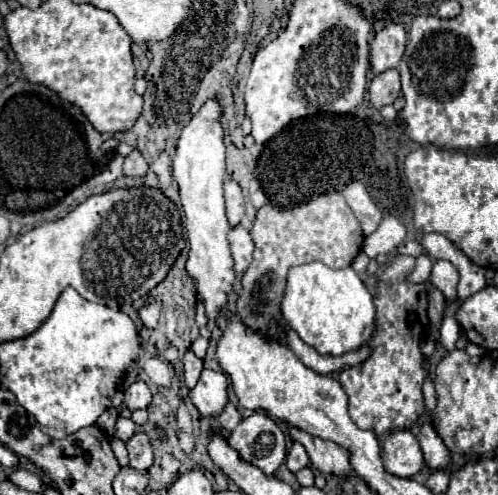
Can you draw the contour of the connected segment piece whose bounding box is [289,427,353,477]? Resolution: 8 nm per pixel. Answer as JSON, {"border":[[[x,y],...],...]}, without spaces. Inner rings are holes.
{"border":[[[289,427],[289,433],[295,441],[299,441],[313,463],[315,469],[319,469],[325,475],[337,475],[337,477],[349,477],[353,473],[353,467],[349,463],[349,451],[333,441],[323,441],[319,437],[313,437],[305,431],[297,431],[295,427]]]}

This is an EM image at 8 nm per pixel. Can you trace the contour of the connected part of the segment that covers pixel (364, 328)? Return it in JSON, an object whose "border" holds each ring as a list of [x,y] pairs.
{"border":[[[313,261],[289,269],[281,313],[283,321],[319,353],[343,355],[369,341],[369,335],[373,333],[375,305],[373,295],[351,267],[329,269],[321,261]]]}

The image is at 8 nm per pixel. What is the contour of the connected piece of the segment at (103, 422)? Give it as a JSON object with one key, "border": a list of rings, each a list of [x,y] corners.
{"border":[[[111,407],[109,411],[105,411],[99,419],[97,419],[97,427],[101,427],[101,431],[105,431],[105,435],[109,435],[109,437],[113,437],[115,435],[115,421],[117,421],[117,417],[119,417],[119,413],[117,413],[117,409],[115,407]]]}

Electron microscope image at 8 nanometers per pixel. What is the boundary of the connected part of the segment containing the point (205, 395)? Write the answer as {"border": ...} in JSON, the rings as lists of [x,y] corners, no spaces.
{"border":[[[203,369],[197,385],[189,391],[193,405],[205,417],[215,417],[227,403],[227,379],[221,371]]]}

